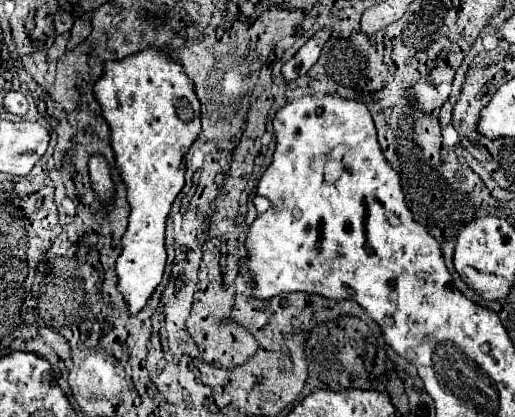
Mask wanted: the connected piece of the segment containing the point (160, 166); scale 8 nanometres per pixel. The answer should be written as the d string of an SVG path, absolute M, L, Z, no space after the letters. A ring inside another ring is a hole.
M145 49L123 61L107 61L101 79L95 83L95 99L103 107L103 117L111 127L111 147L115 151L121 177L127 185L127 201L131 205L129 227L123 235L123 253L117 259L119 291L125 295L129 311L137 313L145 307L151 293L163 279L167 267L165 253L165 221L171 205L185 185L185 155L197 135L201 133L199 101L193 91L193 83L183 73L181 65L169 61L167 55L157 49Z

